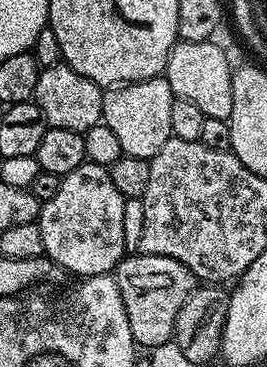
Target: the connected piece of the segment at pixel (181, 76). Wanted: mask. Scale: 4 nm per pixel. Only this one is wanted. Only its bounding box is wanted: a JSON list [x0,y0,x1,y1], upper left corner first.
[163,39,234,120]

